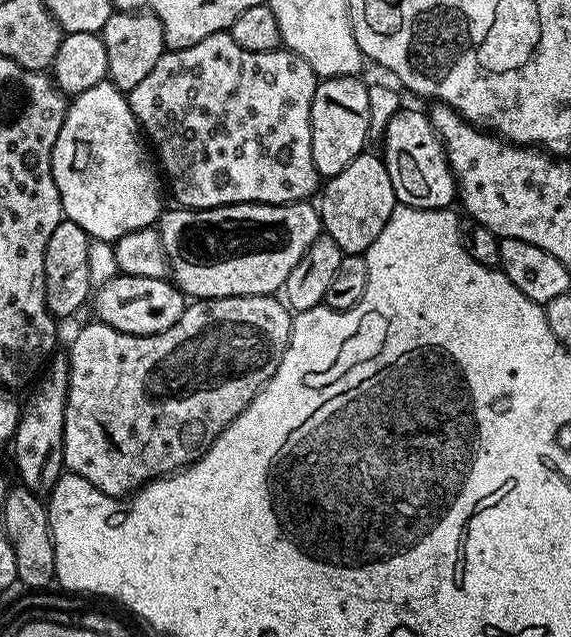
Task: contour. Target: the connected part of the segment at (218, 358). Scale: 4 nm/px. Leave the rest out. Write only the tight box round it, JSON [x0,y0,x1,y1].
[64,295,293,497]

